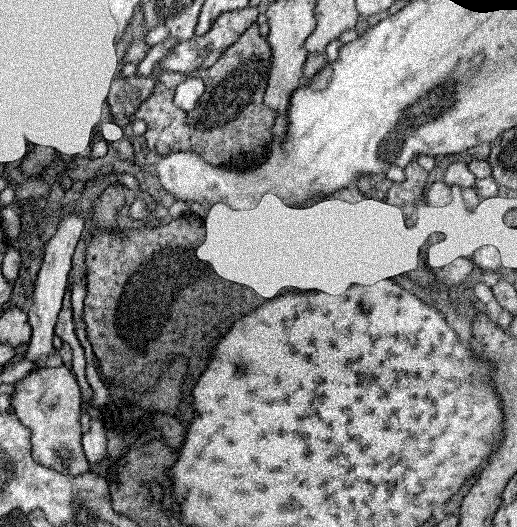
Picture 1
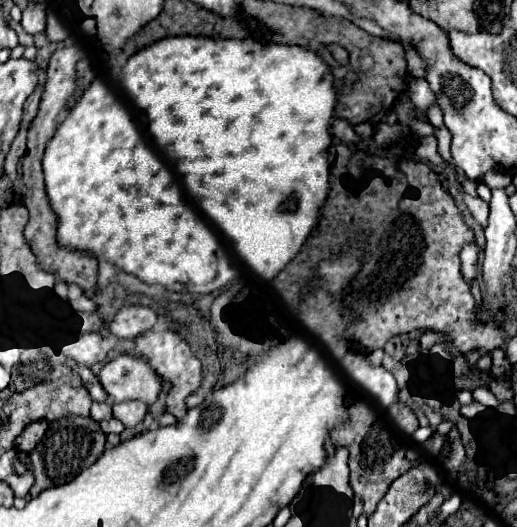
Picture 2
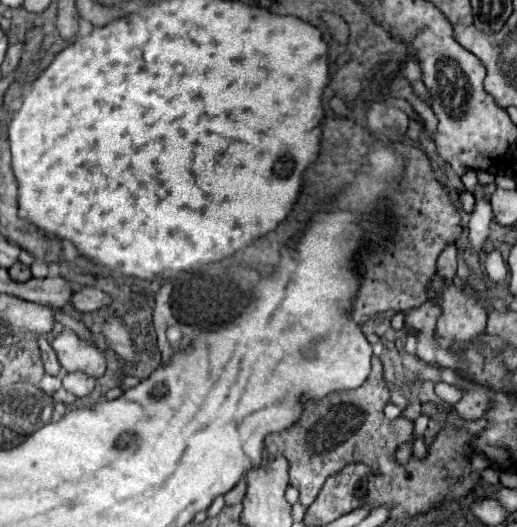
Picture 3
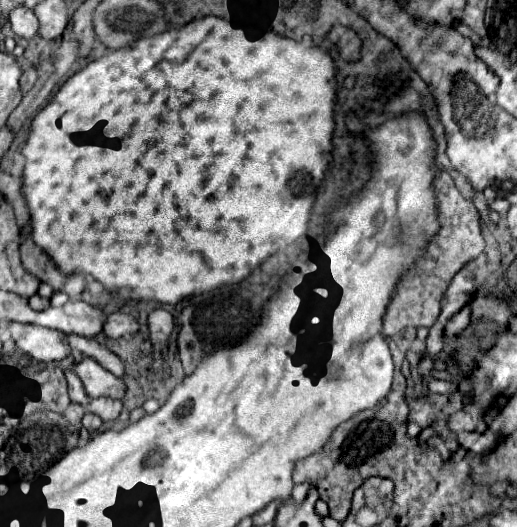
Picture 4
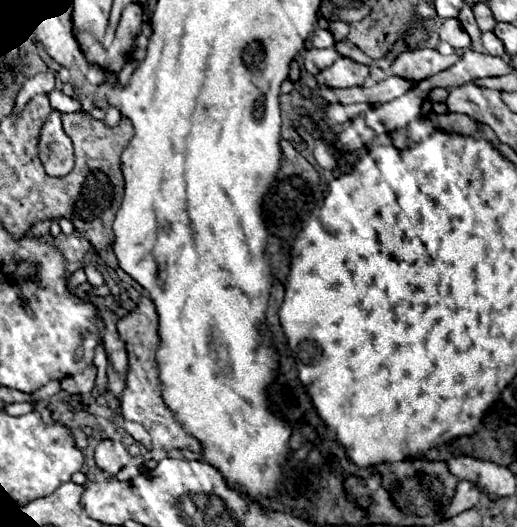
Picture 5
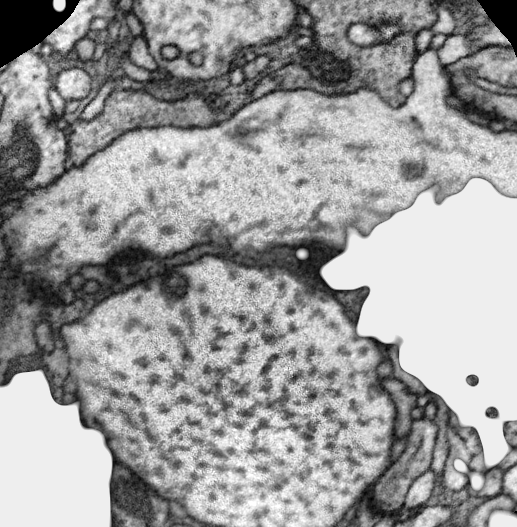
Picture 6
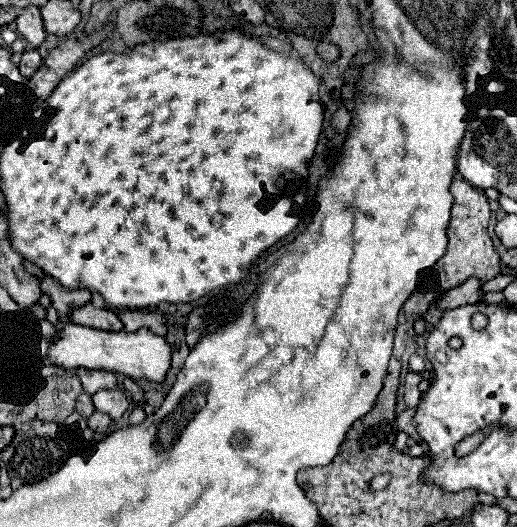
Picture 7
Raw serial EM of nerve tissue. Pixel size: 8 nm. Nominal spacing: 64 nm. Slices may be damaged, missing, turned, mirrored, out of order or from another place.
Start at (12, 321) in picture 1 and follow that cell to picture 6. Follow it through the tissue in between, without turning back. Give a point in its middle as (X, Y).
(72, 83)

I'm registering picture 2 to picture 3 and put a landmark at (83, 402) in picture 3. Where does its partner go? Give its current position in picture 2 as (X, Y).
(135, 430)

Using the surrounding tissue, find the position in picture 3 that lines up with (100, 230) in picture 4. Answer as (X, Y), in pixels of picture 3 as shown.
(81, 205)

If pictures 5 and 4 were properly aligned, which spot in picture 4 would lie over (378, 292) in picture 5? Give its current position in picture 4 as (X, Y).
(206, 188)

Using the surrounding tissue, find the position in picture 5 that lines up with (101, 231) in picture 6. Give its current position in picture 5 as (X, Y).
(259, 423)

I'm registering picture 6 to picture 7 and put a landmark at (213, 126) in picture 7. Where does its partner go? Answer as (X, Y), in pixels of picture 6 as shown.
(178, 384)

